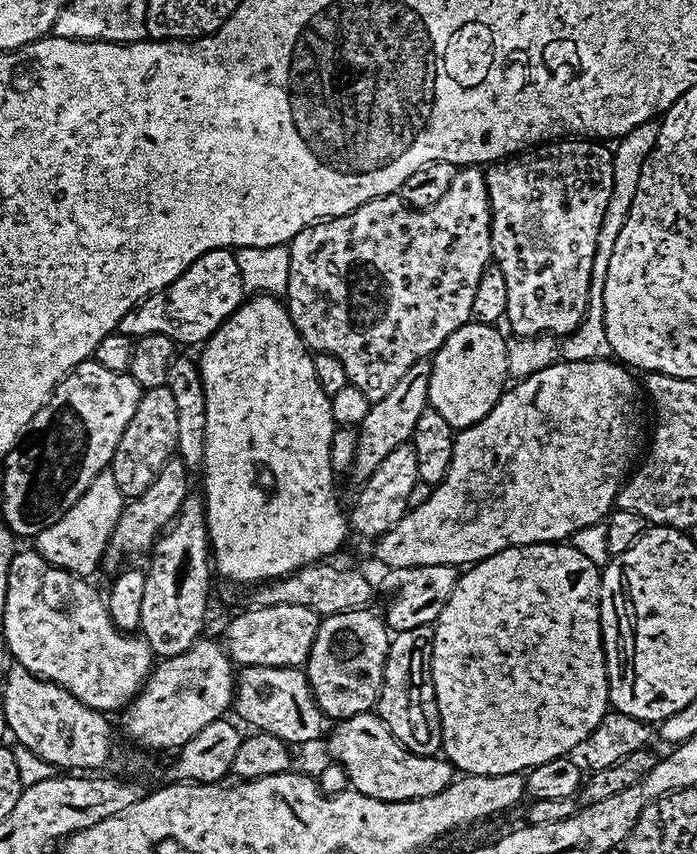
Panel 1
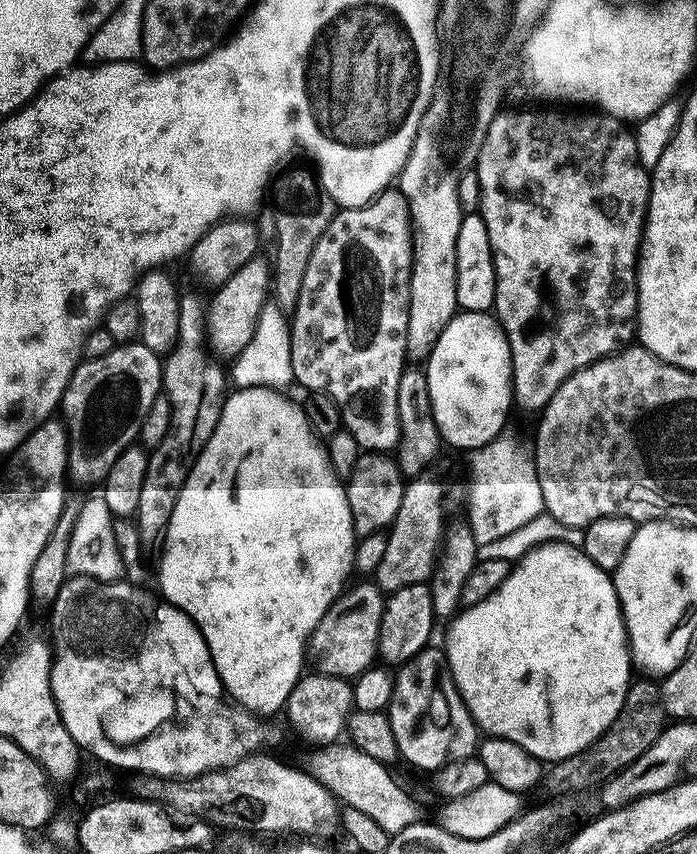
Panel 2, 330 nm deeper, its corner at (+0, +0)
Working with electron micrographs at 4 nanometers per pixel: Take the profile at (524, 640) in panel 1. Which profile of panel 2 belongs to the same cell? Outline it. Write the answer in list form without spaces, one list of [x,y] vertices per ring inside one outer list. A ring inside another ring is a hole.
[[[547,542],[533,547],[513,567],[507,582],[499,591],[491,595],[486,602],[478,603],[473,608],[464,608],[451,621],[450,627],[452,629],[448,632],[448,644],[446,643],[446,663],[477,729],[488,736],[501,736],[504,740],[522,746],[522,750],[526,750],[541,762],[565,760],[578,754],[583,748],[589,748],[612,725],[624,708],[628,685],[634,679],[634,661],[628,647],[628,632],[624,629],[624,614],[620,610],[620,600],[616,597],[613,577],[603,568],[590,562],[579,547],[561,542]]]

